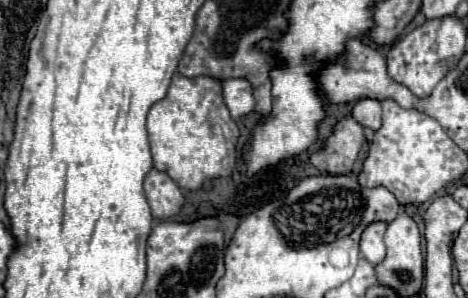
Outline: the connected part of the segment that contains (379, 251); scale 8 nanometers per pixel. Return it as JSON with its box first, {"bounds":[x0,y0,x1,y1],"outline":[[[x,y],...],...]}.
{"bounds":[360,223,386,265],"outline":[[[372,223],[368,229],[362,233],[360,241],[360,253],[364,259],[368,259],[372,265],[378,265],[386,257],[386,247],[384,247],[384,223]]]}

